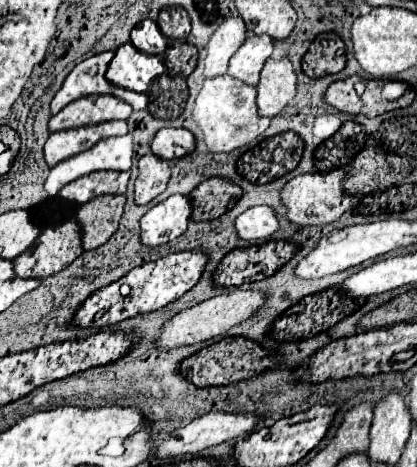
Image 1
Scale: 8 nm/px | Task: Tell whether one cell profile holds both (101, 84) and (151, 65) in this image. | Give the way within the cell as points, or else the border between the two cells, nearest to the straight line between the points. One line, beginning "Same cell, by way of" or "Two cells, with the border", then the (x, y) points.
Two cells, with the border (115, 51), (115, 57), (111, 60), (106, 73), (107, 80), (111, 84), (115, 84), (115, 86), (126, 88), (133, 92), (148, 93)

